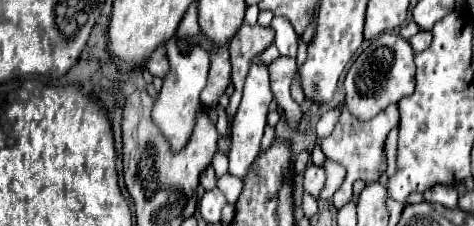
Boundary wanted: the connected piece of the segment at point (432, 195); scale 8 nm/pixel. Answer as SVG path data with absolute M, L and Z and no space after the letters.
M436 185L424 193L424 199L428 203L440 203L446 209L458 207L458 189L454 185Z

